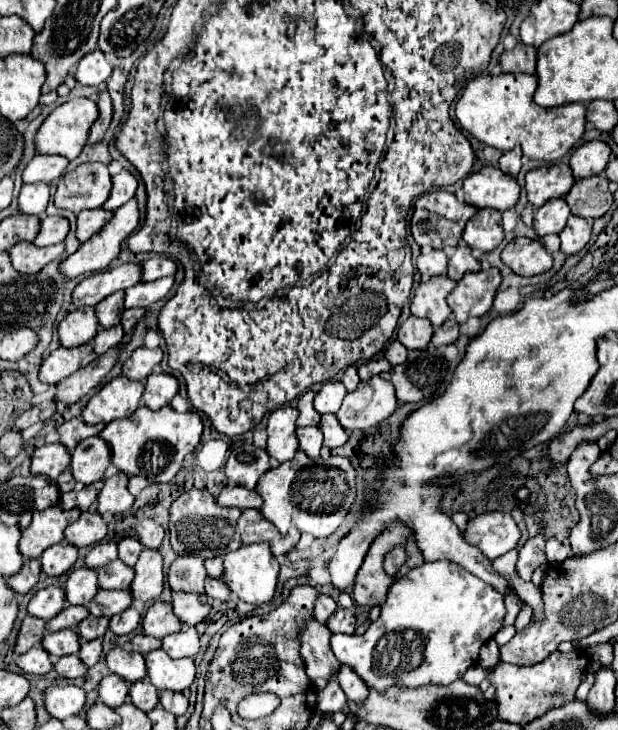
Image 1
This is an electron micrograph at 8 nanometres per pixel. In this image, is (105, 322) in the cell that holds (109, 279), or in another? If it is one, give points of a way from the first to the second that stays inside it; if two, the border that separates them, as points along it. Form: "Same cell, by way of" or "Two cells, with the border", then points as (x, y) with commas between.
Two cells, with the border (94, 307), (96, 306), (96, 304), (99, 304), (102, 300), (104, 300), (106, 296), (111, 296), (112, 294), (115, 294), (119, 291), (125, 291)

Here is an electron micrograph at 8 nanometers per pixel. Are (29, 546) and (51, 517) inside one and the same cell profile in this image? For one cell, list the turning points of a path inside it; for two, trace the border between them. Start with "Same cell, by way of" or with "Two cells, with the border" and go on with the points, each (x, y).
Same cell, by way of (38, 531)

